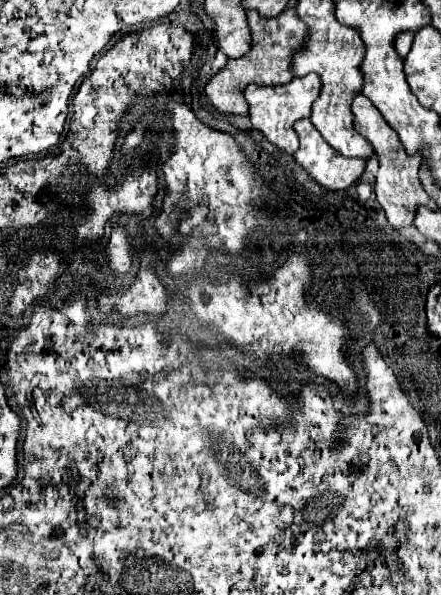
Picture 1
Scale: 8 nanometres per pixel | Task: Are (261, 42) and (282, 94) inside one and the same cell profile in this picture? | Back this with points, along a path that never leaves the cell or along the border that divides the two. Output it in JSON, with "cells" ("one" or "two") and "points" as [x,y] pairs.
{"cells":"two","points":[[248,115],[248,103],[245,99],[245,96],[243,95],[243,91],[250,84],[262,86],[284,85],[285,83],[292,81],[294,77]]}

